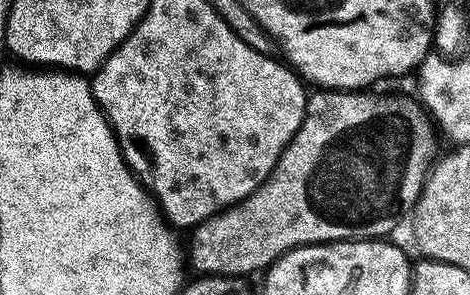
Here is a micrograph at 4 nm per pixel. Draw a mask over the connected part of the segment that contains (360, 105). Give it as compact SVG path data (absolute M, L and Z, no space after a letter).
M317 89L309 95L309 104L307 105L307 113L305 114L305 120L303 125L299 129L299 133L295 133L295 137L291 141L291 145L287 145L287 149L279 157L279 161L275 165L275 169L271 173L271 177L267 177L267 181L263 181L263 185L259 185L259 189L255 189L255 193L251 193L251 197L247 197L242 203L236 203L234 207L226 207L224 211L220 211L215 217L211 217L207 221L203 221L198 227L192 228L191 234L193 235L187 239L187 263L190 268L193 267L197 270L196 274L198 276L204 277L207 275L224 275L227 279L245 279L253 275L256 271L261 271L260 273L268 272L269 268L273 264L278 263L280 259L284 257L287 253L292 251L297 251L300 247L322 247L324 243L352 243L354 241L377 241L385 235L393 226L397 223L397 218L401 214L412 212L413 208L417 206L419 197L423 193L425 188L425 180L429 178L429 173L431 168L434 166L435 158L433 159L433 154L437 151L437 137L439 138L438 132L435 130L435 123L432 118L423 110L422 104L418 102L416 98L404 99L401 95L369 95L373 93L362 93L359 91L327 91L324 89Z

